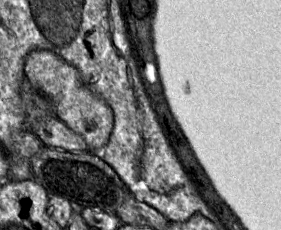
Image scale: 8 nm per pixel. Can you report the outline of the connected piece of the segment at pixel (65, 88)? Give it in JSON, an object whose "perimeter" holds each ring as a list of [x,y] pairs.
{"perimeter":[[[34,50],[26,56],[24,74],[32,86],[47,97],[54,116],[81,135],[89,151],[100,153],[113,129],[113,111],[102,97],[83,82],[79,72],[49,50]]]}

